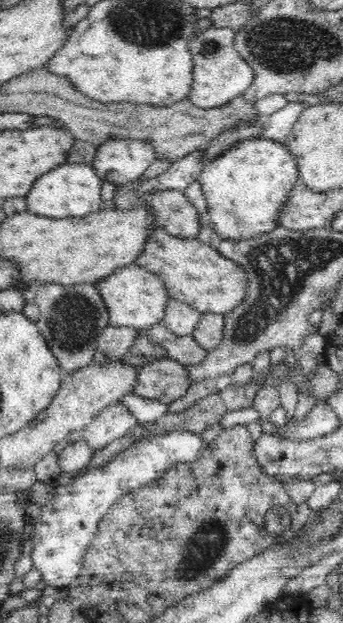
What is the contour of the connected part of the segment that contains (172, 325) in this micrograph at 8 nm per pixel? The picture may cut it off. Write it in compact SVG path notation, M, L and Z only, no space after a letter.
M170 297L166 303L166 315L161 323L168 331L184 337L192 335L192 331L198 327L200 315L196 308Z

